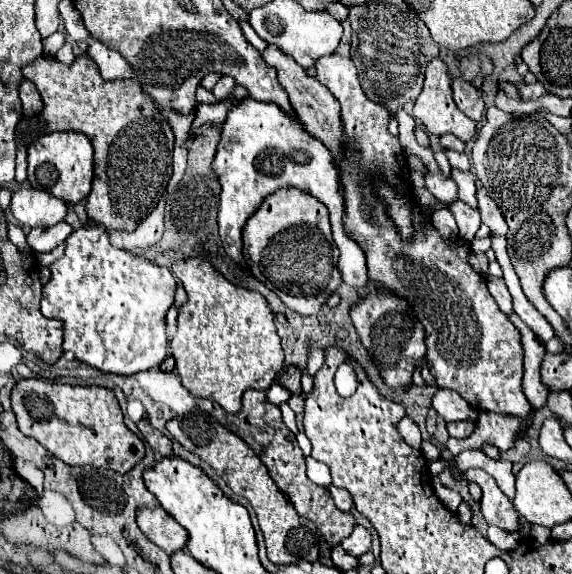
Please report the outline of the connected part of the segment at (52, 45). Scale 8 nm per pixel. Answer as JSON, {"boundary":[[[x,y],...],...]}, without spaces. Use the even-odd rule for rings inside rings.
{"boundary":[[[56,32],[56,34],[48,36],[48,38],[44,38],[42,44],[44,44],[44,54],[54,56],[64,46],[64,34],[62,32]]]}

